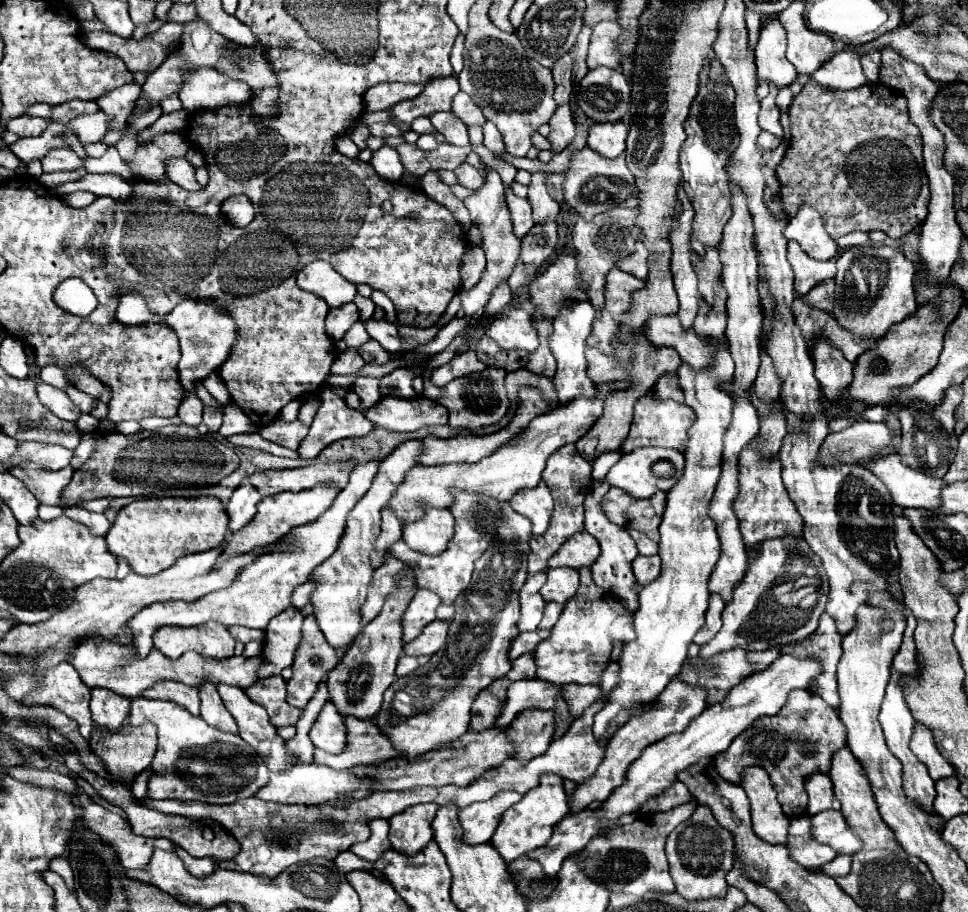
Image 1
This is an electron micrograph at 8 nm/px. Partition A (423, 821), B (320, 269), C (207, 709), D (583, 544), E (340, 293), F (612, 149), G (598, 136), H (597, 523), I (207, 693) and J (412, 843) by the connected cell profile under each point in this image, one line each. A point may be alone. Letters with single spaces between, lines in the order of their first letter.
A J
B E
C I
D
F G
H

